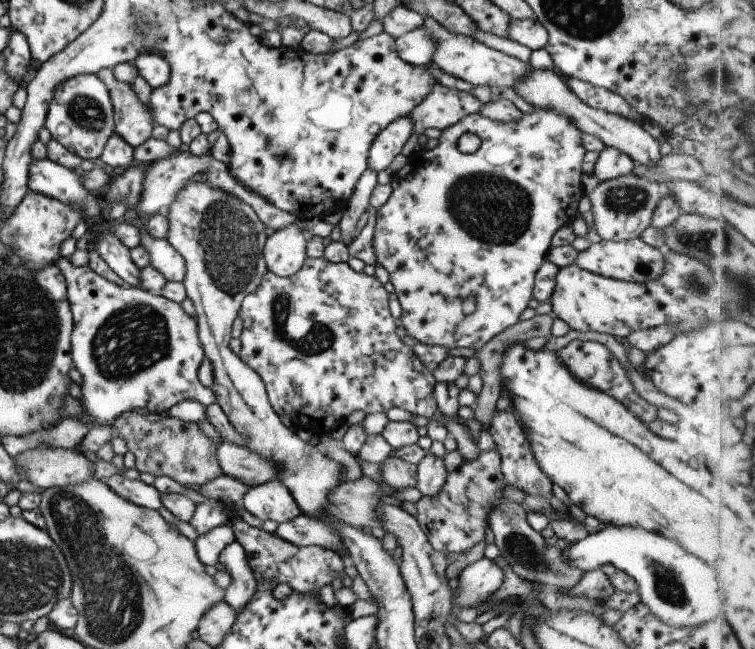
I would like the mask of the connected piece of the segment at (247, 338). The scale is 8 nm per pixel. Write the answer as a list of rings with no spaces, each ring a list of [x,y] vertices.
[[[324,256],[318,258],[307,257],[304,266],[294,276],[281,277],[267,270],[260,286],[244,298],[238,311],[238,316],[240,316],[243,324],[242,334],[239,337],[241,340],[239,357],[264,381],[270,404],[276,410],[276,414],[278,416],[290,416],[294,424],[296,424],[296,429],[310,428],[314,435],[320,434],[320,432],[326,433],[326,416],[328,416],[330,422],[334,420],[334,424],[338,424],[342,420],[346,421],[346,418],[356,410],[362,410],[367,415],[373,412],[388,412],[390,408],[394,407],[403,408],[414,415],[426,416],[429,419],[437,418],[436,421],[444,424],[449,431],[449,436],[456,440],[460,454],[463,454],[466,460],[476,460],[482,454],[482,449],[478,447],[478,440],[474,440],[470,428],[465,424],[466,422],[460,422],[461,418],[458,415],[448,417],[438,414],[438,405],[434,398],[434,386],[437,382],[434,380],[432,371],[424,366],[420,358],[414,354],[414,350],[404,344],[402,338],[396,334],[396,328],[398,327],[390,312],[388,294],[384,285],[380,283],[376,276],[356,272],[348,262],[330,262]]]

